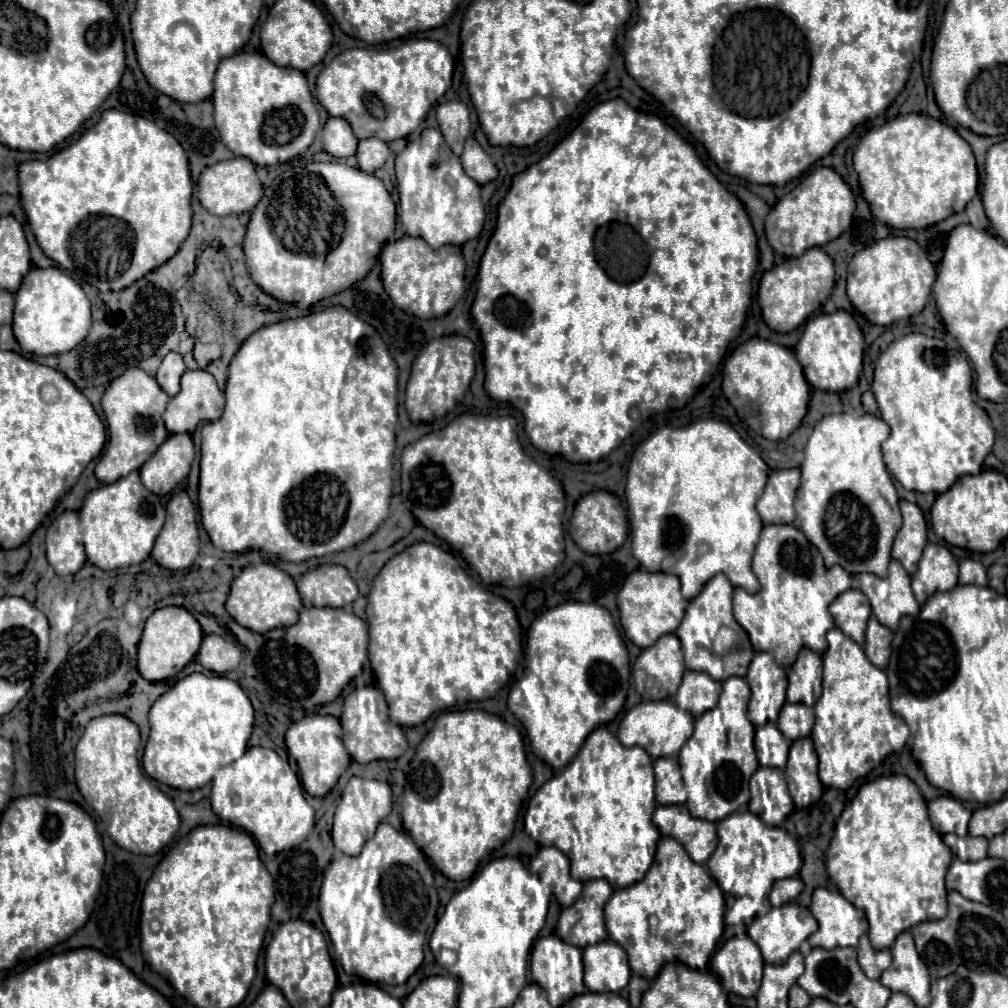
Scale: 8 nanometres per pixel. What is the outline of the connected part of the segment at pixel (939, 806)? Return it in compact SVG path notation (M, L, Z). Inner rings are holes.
M940 796L928 802L928 816L932 822L932 828L940 834L954 832L958 836L968 834L968 820L970 812L964 808L964 804L952 796Z

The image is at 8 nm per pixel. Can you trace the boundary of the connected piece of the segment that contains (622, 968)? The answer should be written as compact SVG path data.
M612 940L590 944L582 950L584 984L590 992L618 992L630 980L630 964L624 948Z

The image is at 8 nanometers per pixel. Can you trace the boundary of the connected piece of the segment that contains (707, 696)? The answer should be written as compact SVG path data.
M686 670L684 680L674 696L674 702L678 708L692 712L692 716L700 716L706 710L712 710L716 706L720 688L722 688L722 684L714 678L710 678L706 672Z

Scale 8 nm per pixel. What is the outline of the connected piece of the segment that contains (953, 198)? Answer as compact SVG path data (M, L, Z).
M926 114L898 116L872 128L852 160L872 216L890 228L896 228L896 220L908 228L928 228L962 212L976 196L978 170L970 144L954 128Z

